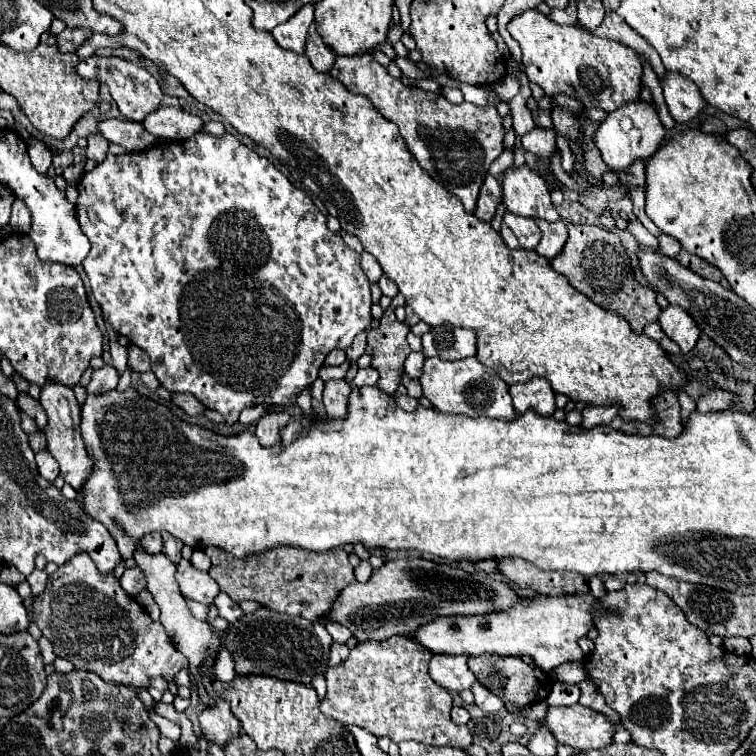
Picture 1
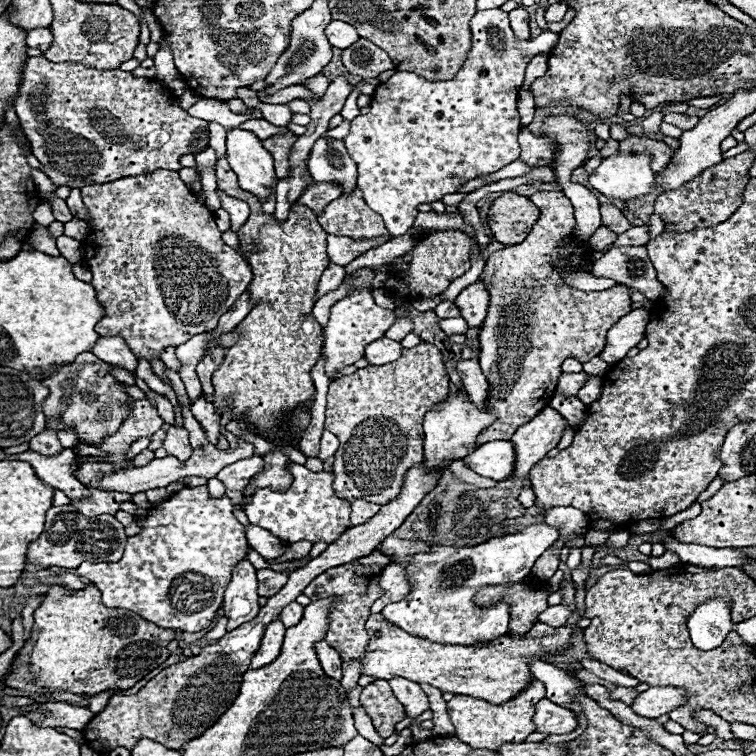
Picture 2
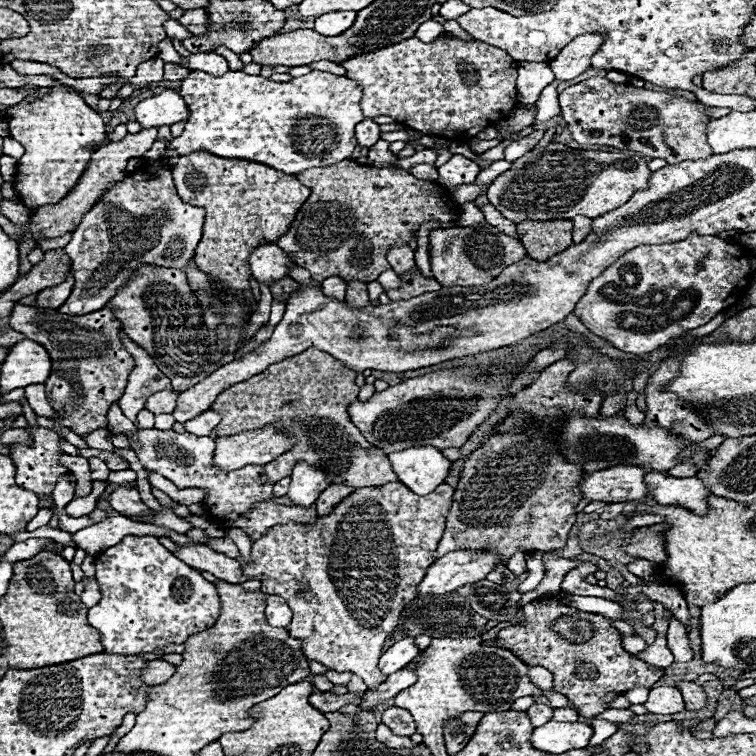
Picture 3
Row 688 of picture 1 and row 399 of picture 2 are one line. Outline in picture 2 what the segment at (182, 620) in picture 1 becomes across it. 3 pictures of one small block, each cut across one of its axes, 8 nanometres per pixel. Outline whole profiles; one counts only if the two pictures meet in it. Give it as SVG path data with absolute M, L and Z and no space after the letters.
M200 396L198 400L194 400L190 404L190 410L194 414L194 418L202 424L202 428L206 430L206 436L212 444L218 442L220 438L220 414L216 412L216 406L212 402L208 402L204 396Z

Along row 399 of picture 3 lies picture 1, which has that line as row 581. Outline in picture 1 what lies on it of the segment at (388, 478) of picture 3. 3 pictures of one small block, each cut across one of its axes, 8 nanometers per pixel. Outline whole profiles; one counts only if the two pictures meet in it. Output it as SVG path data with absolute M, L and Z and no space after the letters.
M210 546L206 548L206 554L212 558L212 568L208 574L234 602L256 600L274 612L300 616L312 622L320 620L340 596L338 592L356 580L344 548L338 548L338 552L326 552L326 556L298 552L296 548L274 548L274 552L264 552L262 556L236 558Z

